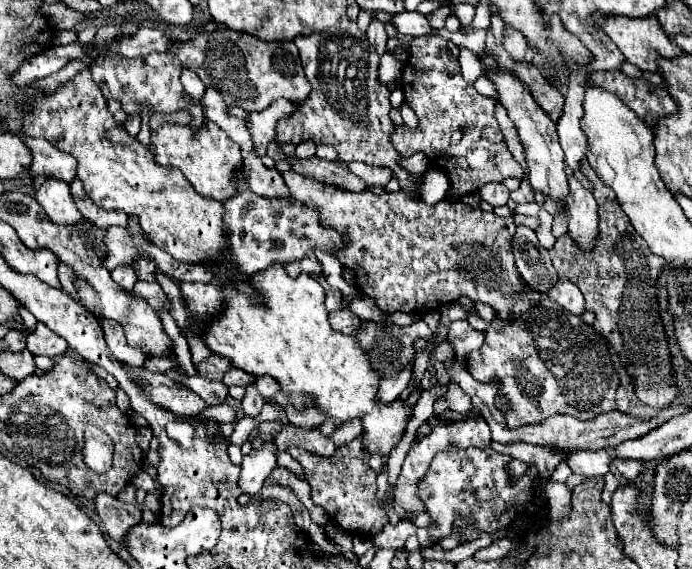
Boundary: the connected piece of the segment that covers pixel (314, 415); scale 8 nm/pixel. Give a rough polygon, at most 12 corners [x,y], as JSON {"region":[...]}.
{"region":[[306,395],[303,412],[296,412],[286,396],[270,401],[282,405],[292,424],[302,428],[317,427],[326,416],[313,406],[314,398]]}

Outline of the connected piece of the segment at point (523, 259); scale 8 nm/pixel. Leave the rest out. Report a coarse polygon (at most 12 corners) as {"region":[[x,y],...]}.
{"region":[[517,226],[515,266],[531,288],[545,294],[559,280],[535,230]]}

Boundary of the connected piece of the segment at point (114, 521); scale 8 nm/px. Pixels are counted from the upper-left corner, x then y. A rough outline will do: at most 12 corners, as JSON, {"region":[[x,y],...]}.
{"region":[[111,494],[97,496],[95,508],[113,540],[141,522],[137,506]]}

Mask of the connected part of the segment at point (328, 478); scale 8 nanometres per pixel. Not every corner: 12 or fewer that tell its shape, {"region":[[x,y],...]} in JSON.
{"region":[[361,436],[329,458],[289,448],[313,502],[371,538],[389,524]]}

